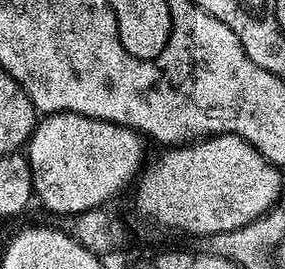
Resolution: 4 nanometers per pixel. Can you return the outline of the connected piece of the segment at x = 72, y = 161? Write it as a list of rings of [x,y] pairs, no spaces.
[[[51,113],[49,115],[43,116],[41,120],[35,124],[34,132],[30,134],[30,140],[24,149],[24,156],[30,160],[30,170],[32,171],[32,183],[34,184],[34,197],[36,198],[37,204],[38,201],[43,205],[44,208],[47,209],[50,213],[72,213],[71,215],[79,215],[81,213],[86,213],[90,210],[97,210],[99,207],[105,206],[105,201],[110,201],[114,196],[117,195],[118,192],[121,191],[122,188],[125,187],[126,184],[129,186],[131,182],[135,180],[135,177],[138,175],[140,168],[143,166],[144,157],[142,161],[142,144],[144,144],[143,138],[139,136],[139,134],[135,133],[132,129],[126,129],[122,125],[117,125],[116,123],[112,123],[111,121],[101,121],[100,119],[92,119],[91,117],[85,117],[84,115],[80,115],[79,113]]]

